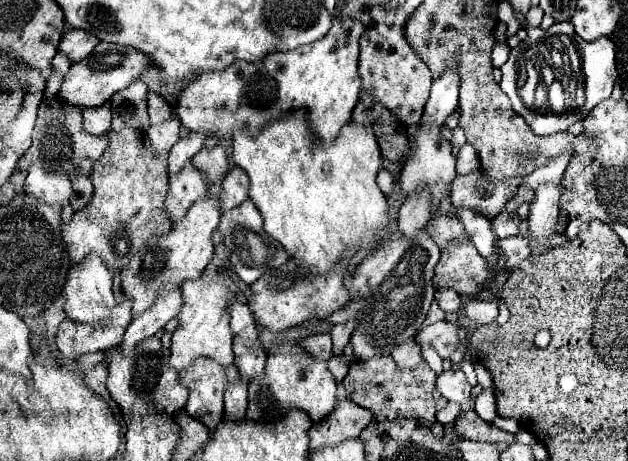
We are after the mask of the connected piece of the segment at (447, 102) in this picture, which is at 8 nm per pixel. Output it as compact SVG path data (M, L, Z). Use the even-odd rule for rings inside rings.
M450 66L432 82L430 98L424 106L422 124L444 124L448 114L458 108L458 90L460 74Z

